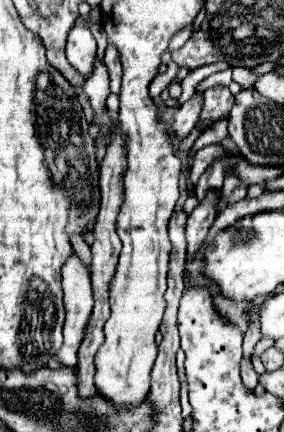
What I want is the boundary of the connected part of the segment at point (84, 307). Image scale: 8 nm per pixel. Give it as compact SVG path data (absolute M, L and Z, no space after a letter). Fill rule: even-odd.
M77 254L69 256L65 266L61 268L61 286L63 286L63 302L65 302L67 318L65 318L65 326L63 326L63 346L57 350L55 360L59 364L63 364L65 368L75 368L77 366L77 350L79 350L81 340L85 336L85 330L87 330L87 324L89 324L89 316L91 316L91 308L93 308L91 274L89 274L87 266L83 264L83 260L77 258Z

